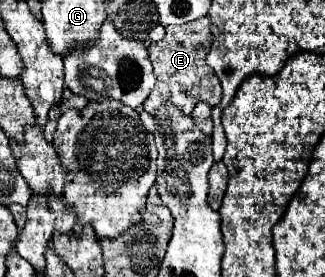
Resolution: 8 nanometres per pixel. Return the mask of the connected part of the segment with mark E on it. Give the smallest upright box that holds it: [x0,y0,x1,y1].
[142,17,222,115]

